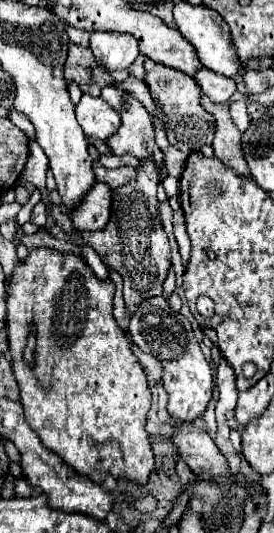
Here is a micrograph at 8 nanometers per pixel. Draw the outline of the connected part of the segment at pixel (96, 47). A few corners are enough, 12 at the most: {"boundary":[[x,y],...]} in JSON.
{"boundary":[[92,31],[90,49],[104,67],[128,69],[140,55],[130,33]]}

